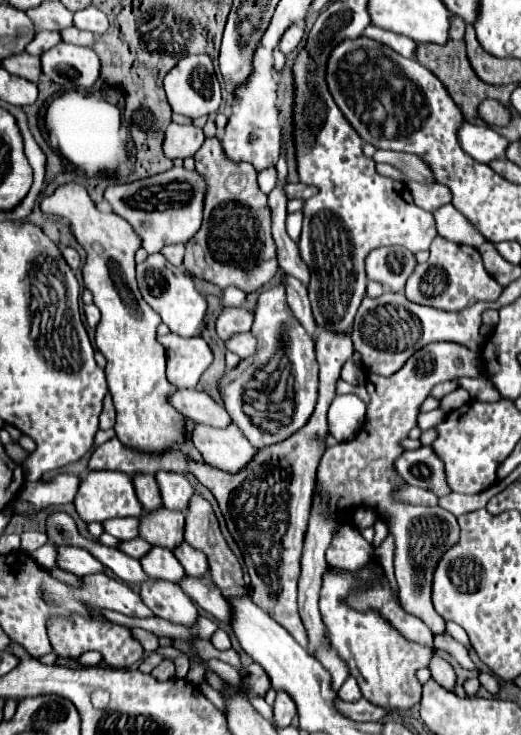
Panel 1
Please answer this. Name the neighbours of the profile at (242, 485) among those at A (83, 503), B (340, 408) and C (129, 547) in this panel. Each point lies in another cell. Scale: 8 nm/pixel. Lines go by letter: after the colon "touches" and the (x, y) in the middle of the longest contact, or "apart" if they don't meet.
A: touches (112, 470)
B: touches (327, 416)
C: apart

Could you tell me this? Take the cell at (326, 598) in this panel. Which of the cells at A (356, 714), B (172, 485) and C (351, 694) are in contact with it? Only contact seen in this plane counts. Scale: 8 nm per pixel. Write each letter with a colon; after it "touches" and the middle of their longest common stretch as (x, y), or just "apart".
A: touches (377, 704)
B: apart
C: touches (357, 684)

